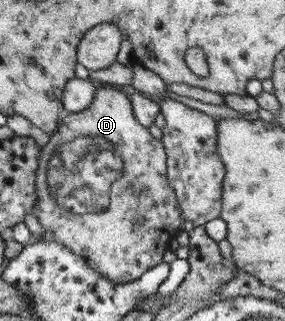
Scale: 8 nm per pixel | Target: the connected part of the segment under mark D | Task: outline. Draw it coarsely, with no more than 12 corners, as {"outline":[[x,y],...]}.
{"outline":[[99,87],[33,134],[35,214],[119,285],[183,229],[164,144]]}

